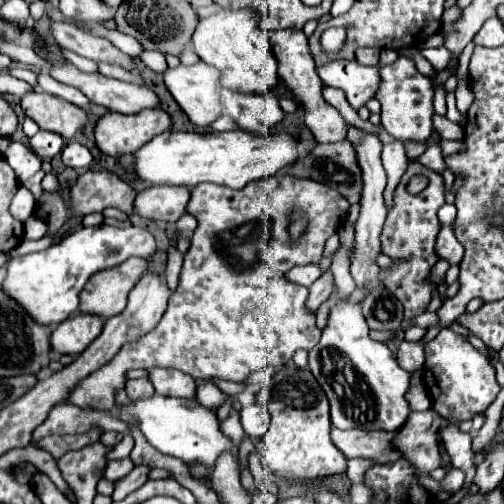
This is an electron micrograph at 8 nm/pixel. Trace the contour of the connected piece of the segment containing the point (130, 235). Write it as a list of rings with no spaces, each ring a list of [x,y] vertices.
[[[92,226],[92,228],[80,228],[72,234],[68,234],[66,238],[62,238],[58,244],[42,250],[42,252],[32,252],[26,256],[16,256],[8,260],[8,274],[6,280],[2,284],[2,288],[38,322],[50,328],[56,328],[60,322],[64,322],[66,318],[70,318],[72,314],[76,314],[80,310],[80,292],[84,288],[84,284],[102,270],[114,268],[118,264],[122,264],[126,258],[130,256],[140,256],[140,258],[152,258],[156,254],[156,240],[154,236],[144,230],[144,228],[114,228],[114,226]]]

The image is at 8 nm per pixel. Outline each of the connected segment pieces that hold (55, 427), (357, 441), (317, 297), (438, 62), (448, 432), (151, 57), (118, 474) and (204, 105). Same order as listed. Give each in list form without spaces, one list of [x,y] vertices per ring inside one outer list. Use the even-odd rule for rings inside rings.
[[[66,402],[60,404],[48,418],[34,430],[34,442],[46,436],[66,436],[66,434],[86,434],[92,428],[100,430],[116,430],[126,432],[126,424],[120,422],[116,416],[106,412],[82,412],[82,408]]]
[[[332,430],[334,446],[346,458],[372,458],[376,464],[398,460],[398,452],[392,450],[394,432],[382,430]]]
[[[330,270],[328,272],[324,272],[322,274],[322,278],[318,278],[312,286],[310,286],[310,296],[308,296],[308,312],[312,312],[312,314],[316,314],[316,310],[320,308],[320,304],[322,302],[326,302],[328,300],[328,296],[330,296],[330,282],[332,282],[334,278],[332,278],[332,274],[330,274]]]
[[[426,48],[426,50],[420,50],[420,52],[422,52],[422,56],[424,56],[432,66],[436,66],[438,70],[444,70],[444,68],[448,66],[448,62],[452,60],[452,52],[446,50],[446,48],[436,48],[434,52],[432,52],[432,48]]]
[[[446,424],[442,430],[440,430],[440,442],[444,444],[450,460],[452,460],[452,466],[460,468],[466,472],[466,486],[470,486],[472,478],[474,478],[474,454],[472,454],[472,436],[466,434],[466,432],[460,432],[458,426],[452,426],[452,424]]]
[[[146,50],[146,52],[142,52],[142,54],[140,54],[140,60],[142,60],[152,72],[162,74],[162,72],[166,70],[166,58],[164,58],[164,54],[158,52],[158,50]]]
[[[130,458],[112,460],[112,462],[108,462],[108,466],[106,466],[106,470],[104,470],[104,478],[114,482],[116,478],[124,478],[130,470],[132,470],[132,460],[130,460]]]
[[[198,62],[198,64],[192,64],[192,66],[180,64],[178,68],[168,68],[164,72],[164,84],[170,90],[170,94],[174,96],[174,100],[178,102],[178,106],[186,112],[186,116],[190,118],[192,124],[210,126],[214,122],[214,118],[218,118],[222,114],[220,96],[218,96],[220,74],[218,74],[218,70],[214,70],[214,66]]]

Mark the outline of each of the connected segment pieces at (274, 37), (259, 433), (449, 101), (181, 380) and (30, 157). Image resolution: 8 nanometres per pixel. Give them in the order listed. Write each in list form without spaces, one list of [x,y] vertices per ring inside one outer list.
[[[278,30],[268,32],[270,46],[274,56],[278,58],[278,78],[286,84],[286,88],[292,92],[298,106],[304,108],[304,124],[310,128],[318,144],[334,144],[346,140],[346,122],[340,116],[338,110],[334,110],[330,104],[322,98],[322,80],[316,74],[314,58],[308,48],[308,38],[300,30]]]
[[[260,404],[244,406],[240,410],[240,424],[248,436],[262,438],[268,430],[268,424],[270,424],[270,412],[266,408],[262,408]]]
[[[454,92],[445,94],[447,112],[446,117],[455,123],[465,122],[465,116],[457,109]]]
[[[150,368],[148,380],[160,396],[176,396],[186,400],[196,400],[196,380],[184,372],[170,368]]]
[[[16,140],[10,142],[10,148],[6,150],[4,156],[6,156],[6,162],[12,166],[12,170],[16,172],[16,178],[20,184],[24,184],[42,168],[42,160],[28,146]]]

